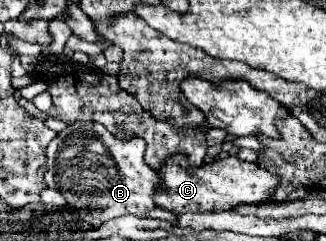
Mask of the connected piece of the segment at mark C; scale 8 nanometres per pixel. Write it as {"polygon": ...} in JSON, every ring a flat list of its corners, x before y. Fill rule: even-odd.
{"polygon":[[177,154,167,158,167,164,157,174,163,180,163,190,155,194,155,202,159,208,173,214,221,212,233,210,237,206,273,204,273,194,279,188,279,176,269,174,257,164,243,162,237,156,229,156,225,160,215,160,213,164,203,164,201,168,195,168,187,162,187,158]]}

